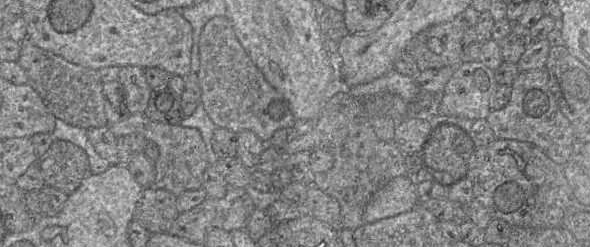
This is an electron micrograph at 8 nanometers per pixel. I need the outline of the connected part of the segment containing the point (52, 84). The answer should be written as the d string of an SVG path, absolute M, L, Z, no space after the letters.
M29 40L20 43L21 52L17 62L25 70L29 85L39 93L56 118L86 130L110 125L104 106L104 82L98 70L70 63Z

